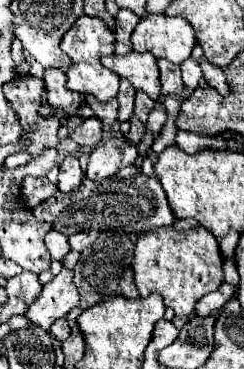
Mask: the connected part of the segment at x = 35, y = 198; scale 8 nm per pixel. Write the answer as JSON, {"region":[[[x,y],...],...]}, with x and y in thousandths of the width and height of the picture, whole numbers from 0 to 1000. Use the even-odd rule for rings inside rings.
{"region":[[[111,477],[86,504],[86,537],[119,564],[143,564],[176,542],[209,537],[234,520],[234,504],[209,499],[193,482],[135,482]]]}

